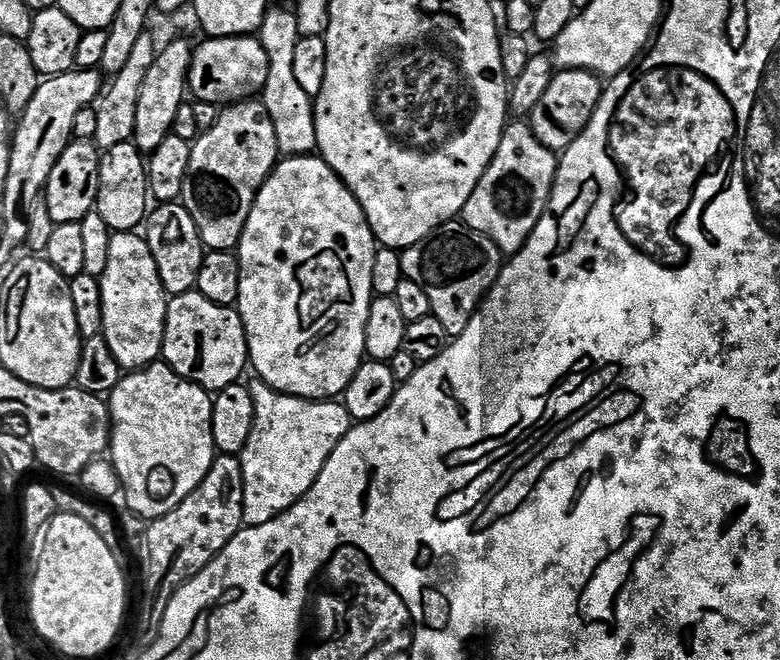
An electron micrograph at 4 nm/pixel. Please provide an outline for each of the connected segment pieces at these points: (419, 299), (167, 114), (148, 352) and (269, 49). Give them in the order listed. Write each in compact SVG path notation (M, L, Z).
M463 222L446 223L422 242L403 249L400 252L400 261L405 280L398 282L395 297L402 318L406 318L406 322L410 325L432 315L438 318L438 322L442 322L442 326L446 326L446 334L450 338L460 336L462 330L470 326L470 318L474 318L474 314L480 311L484 297L495 286L496 279L500 277L500 269L506 263L500 247L493 240Z
M172 40L168 45L161 47L156 54L156 60L146 73L143 79L142 88L138 95L137 110L135 111L135 123L132 140L137 148L145 154L151 154L166 142L166 138L173 135L172 127L174 118L178 118L178 110L186 102L186 93L188 92L188 71L192 65L193 45L187 44L184 40Z
M113 232L110 238L110 259L106 262L106 270L98 279L102 286L102 334L106 338L106 346L110 346L114 358L118 358L121 369L135 370L157 363L164 351L170 297L162 286L162 278L158 278L158 266L154 263L154 254L150 254L147 239L136 232Z
M276 6L269 7L262 22L258 38L270 58L270 75L262 93L262 102L274 122L274 138L278 138L281 157L310 156L316 152L316 109L313 97L302 90L294 74L294 46L300 41L300 31L295 11L286 12Z

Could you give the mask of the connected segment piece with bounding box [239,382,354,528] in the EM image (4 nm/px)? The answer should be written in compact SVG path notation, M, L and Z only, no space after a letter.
M262 382L253 383L251 390L254 398L254 430L250 430L250 442L239 457L244 479L244 524L249 528L257 528L291 510L308 493L318 474L322 474L322 466L326 466L330 454L334 454L334 446L346 438L346 434L354 427L354 421L343 402L303 400L276 392Z

